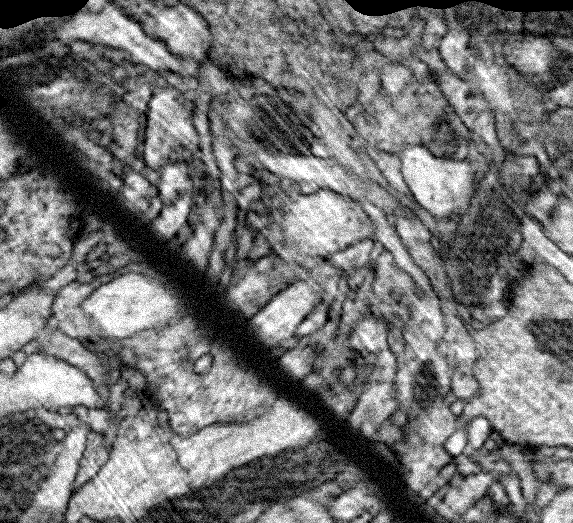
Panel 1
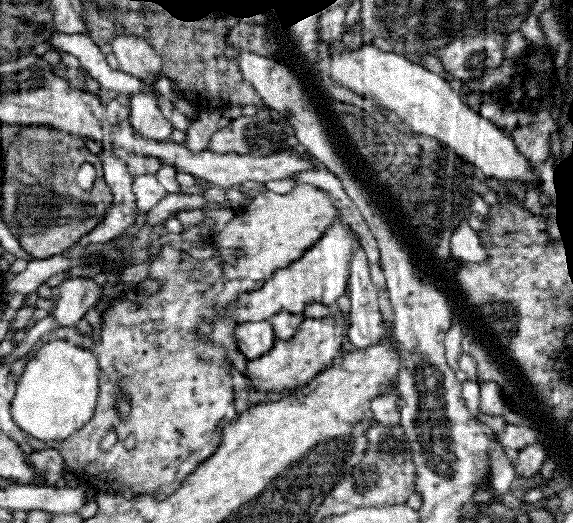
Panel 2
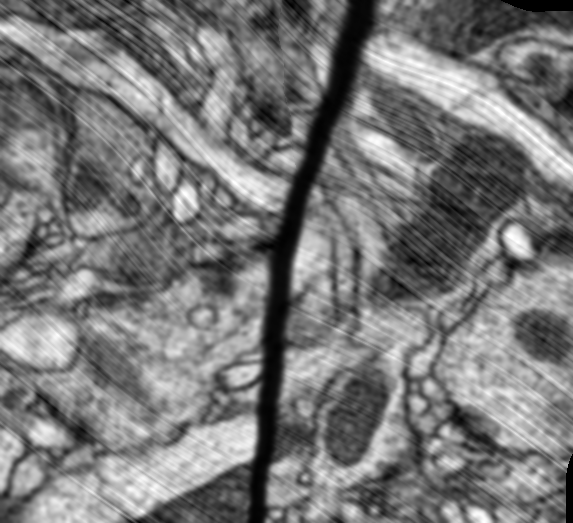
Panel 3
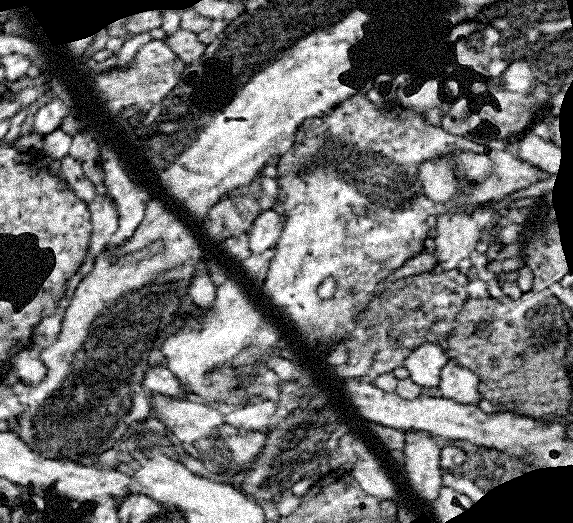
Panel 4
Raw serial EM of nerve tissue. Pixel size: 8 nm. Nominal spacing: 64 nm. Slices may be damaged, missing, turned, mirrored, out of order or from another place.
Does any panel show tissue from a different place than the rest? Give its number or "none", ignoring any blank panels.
none

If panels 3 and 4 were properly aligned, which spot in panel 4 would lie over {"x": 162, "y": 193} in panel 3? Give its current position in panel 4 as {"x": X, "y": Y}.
{"x": 454, "y": 358}

